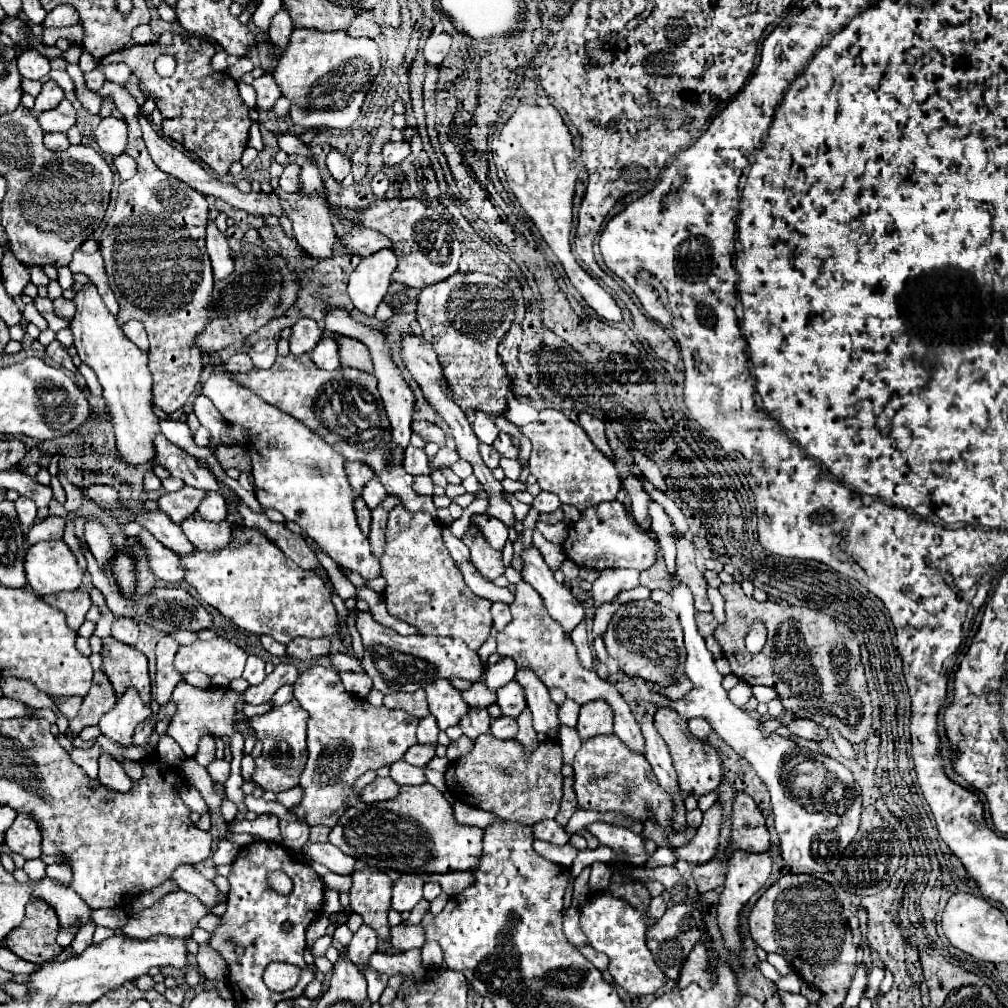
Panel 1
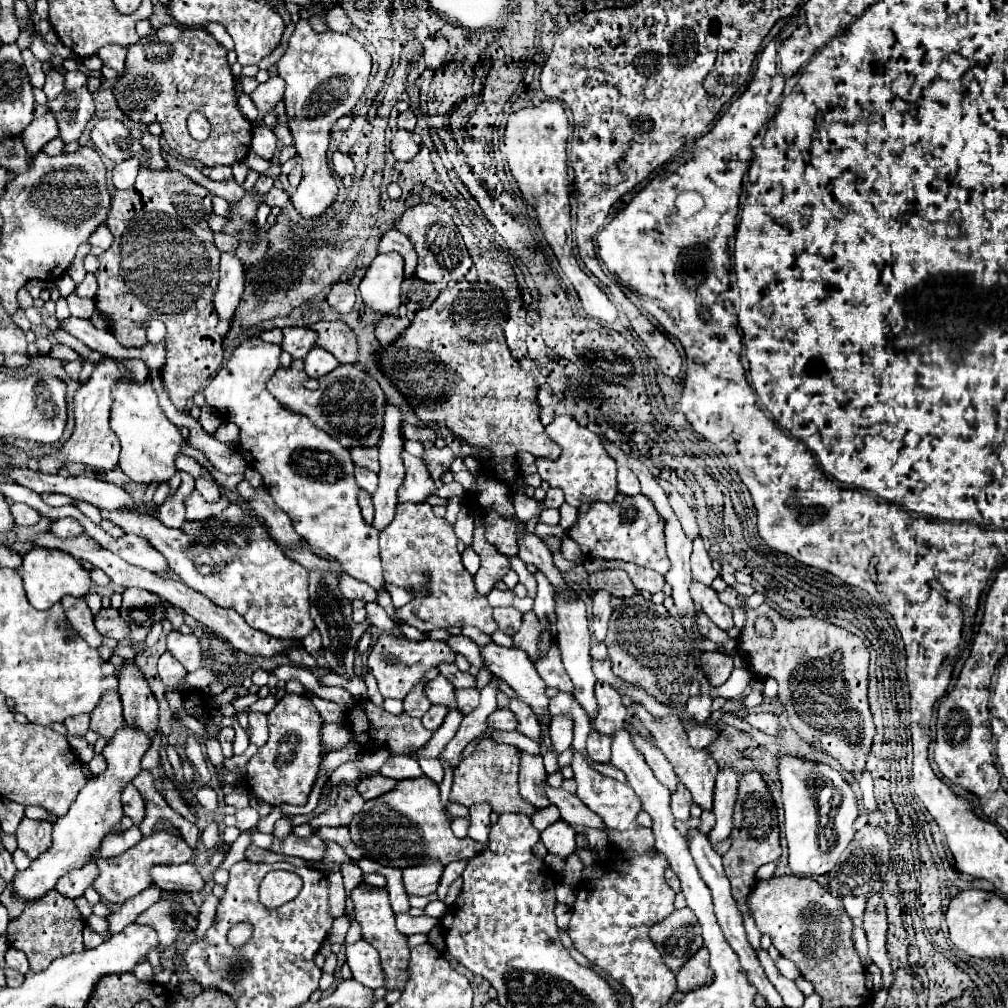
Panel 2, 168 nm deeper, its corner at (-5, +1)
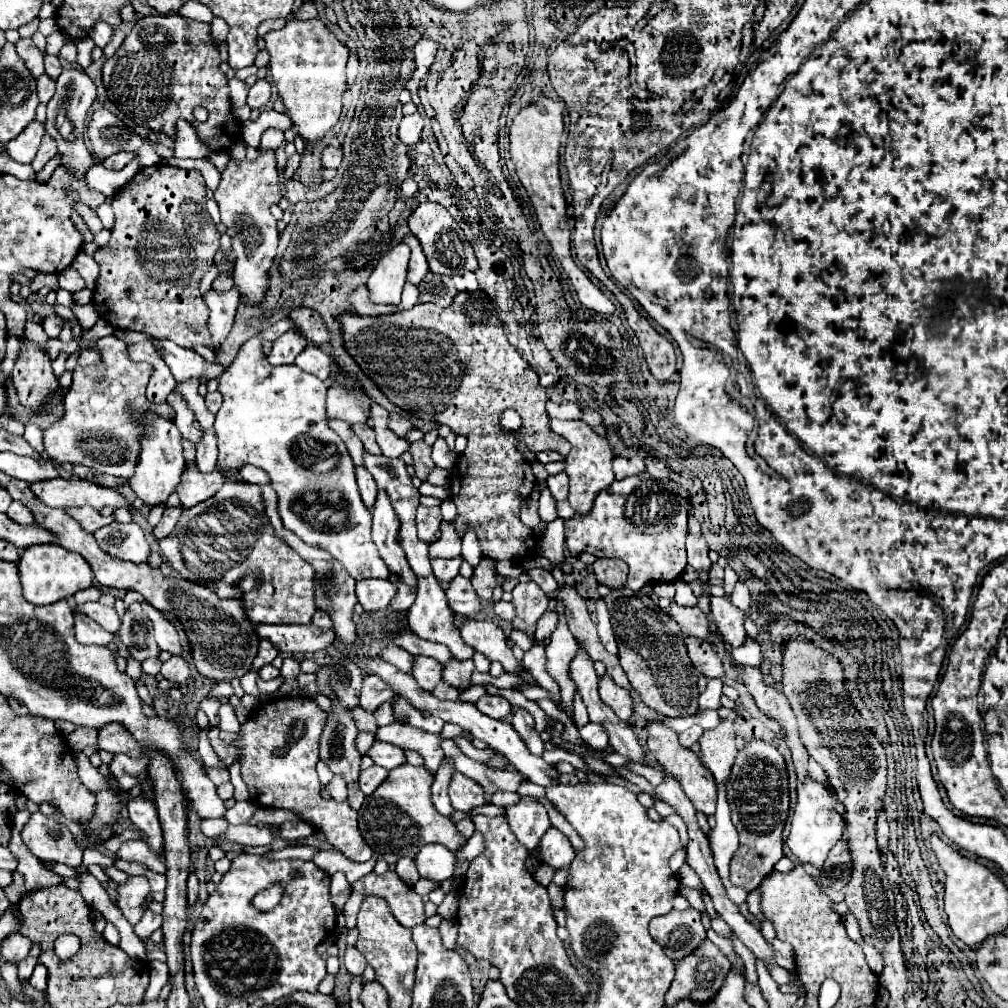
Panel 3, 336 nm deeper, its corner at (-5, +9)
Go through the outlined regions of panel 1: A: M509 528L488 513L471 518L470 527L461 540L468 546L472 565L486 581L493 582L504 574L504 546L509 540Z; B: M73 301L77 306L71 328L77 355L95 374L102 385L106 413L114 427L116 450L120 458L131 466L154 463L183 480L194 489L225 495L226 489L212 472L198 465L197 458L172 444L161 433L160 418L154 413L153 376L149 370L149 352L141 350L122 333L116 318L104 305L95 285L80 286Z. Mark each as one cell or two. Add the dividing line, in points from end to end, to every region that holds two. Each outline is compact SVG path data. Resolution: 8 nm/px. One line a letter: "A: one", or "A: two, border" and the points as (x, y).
A: two, border (471, 523), (495, 549), (501, 551)
B: two, border (161, 433), (154, 439), (154, 453), (156, 455), (154, 462)

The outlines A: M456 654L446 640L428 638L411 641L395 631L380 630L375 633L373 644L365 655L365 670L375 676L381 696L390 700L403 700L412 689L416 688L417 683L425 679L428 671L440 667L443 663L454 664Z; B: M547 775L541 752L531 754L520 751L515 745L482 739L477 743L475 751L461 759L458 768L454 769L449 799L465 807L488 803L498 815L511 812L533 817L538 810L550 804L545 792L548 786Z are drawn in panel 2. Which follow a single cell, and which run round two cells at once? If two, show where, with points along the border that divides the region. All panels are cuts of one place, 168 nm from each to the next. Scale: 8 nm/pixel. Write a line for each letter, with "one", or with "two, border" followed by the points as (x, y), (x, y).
A: one
B: two, border (520, 751), (517, 770), (518, 793), (538, 809)

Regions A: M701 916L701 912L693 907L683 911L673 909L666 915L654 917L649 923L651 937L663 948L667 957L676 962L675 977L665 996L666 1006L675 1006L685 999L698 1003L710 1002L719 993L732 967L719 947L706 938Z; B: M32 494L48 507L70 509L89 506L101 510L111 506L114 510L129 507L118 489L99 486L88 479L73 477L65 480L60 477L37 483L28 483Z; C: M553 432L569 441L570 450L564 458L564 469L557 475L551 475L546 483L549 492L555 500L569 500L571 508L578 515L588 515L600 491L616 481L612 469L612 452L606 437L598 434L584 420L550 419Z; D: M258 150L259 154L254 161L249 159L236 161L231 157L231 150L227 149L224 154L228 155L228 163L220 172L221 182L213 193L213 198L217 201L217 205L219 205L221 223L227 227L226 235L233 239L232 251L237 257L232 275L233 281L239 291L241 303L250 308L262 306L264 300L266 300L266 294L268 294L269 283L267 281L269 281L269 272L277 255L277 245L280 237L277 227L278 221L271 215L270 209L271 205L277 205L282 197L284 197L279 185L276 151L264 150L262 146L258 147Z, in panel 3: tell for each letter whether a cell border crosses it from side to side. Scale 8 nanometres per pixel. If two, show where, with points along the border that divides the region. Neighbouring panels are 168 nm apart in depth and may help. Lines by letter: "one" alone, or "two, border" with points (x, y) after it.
A: two, border (705, 937), (696, 948), (676, 962)
B: one
C: two, border (564, 470), (568, 477), (568, 499)
D: one

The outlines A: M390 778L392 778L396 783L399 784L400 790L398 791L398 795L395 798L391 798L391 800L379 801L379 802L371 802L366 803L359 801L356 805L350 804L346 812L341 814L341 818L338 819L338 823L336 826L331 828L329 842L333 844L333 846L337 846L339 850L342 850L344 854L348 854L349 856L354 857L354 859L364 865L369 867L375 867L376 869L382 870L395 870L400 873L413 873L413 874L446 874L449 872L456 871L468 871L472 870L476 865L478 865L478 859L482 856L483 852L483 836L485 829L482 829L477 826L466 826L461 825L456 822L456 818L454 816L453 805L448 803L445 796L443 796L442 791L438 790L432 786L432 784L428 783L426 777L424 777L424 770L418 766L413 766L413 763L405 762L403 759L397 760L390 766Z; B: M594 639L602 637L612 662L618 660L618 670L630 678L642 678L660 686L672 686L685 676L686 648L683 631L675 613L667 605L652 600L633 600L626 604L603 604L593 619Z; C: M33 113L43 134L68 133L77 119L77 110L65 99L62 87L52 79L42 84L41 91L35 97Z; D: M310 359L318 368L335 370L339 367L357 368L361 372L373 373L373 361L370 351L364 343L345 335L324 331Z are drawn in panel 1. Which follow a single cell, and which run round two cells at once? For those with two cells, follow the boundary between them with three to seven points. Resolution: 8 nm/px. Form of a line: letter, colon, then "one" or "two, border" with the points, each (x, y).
A: two, border (427, 781), (417, 785), (402, 785), (400, 787)
B: two, border (620, 605), (611, 616), (605, 632), (600, 636)
C: two, border (65, 99), (52, 109), (42, 110), (35, 115)
D: two, border (324, 335), (328, 334), (337, 344), (338, 360), (341, 366)

